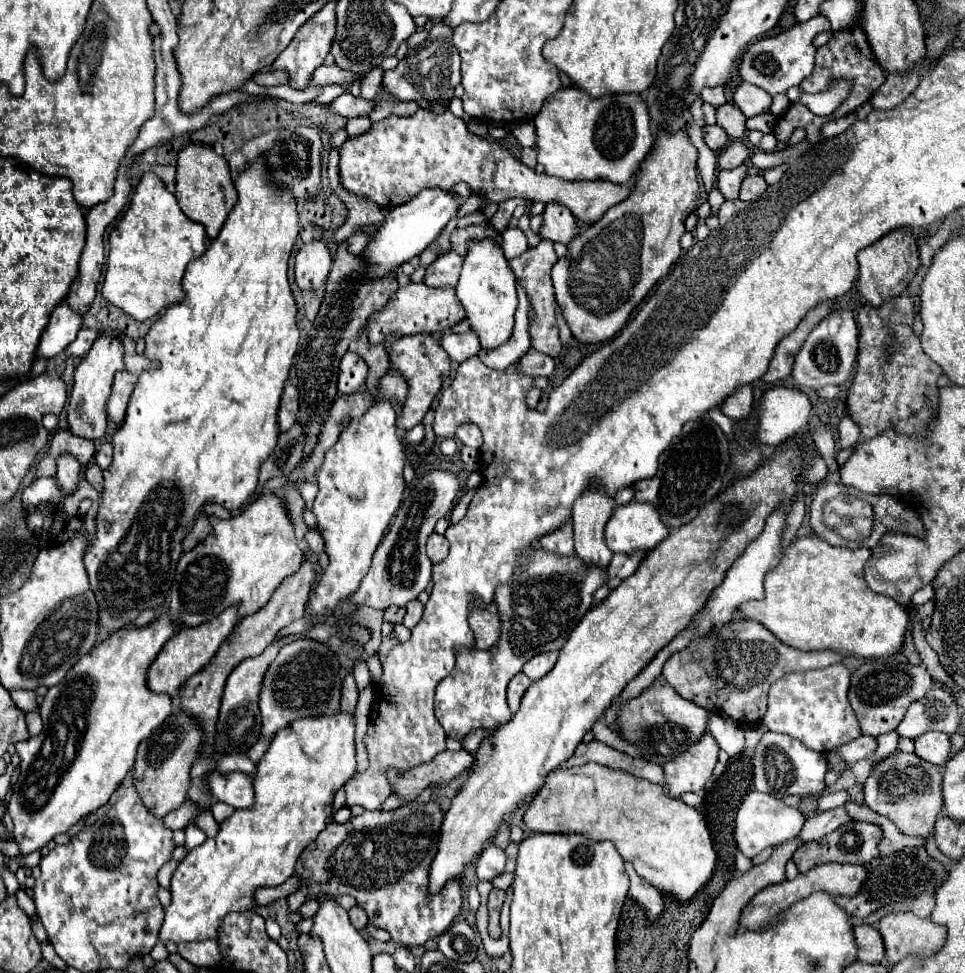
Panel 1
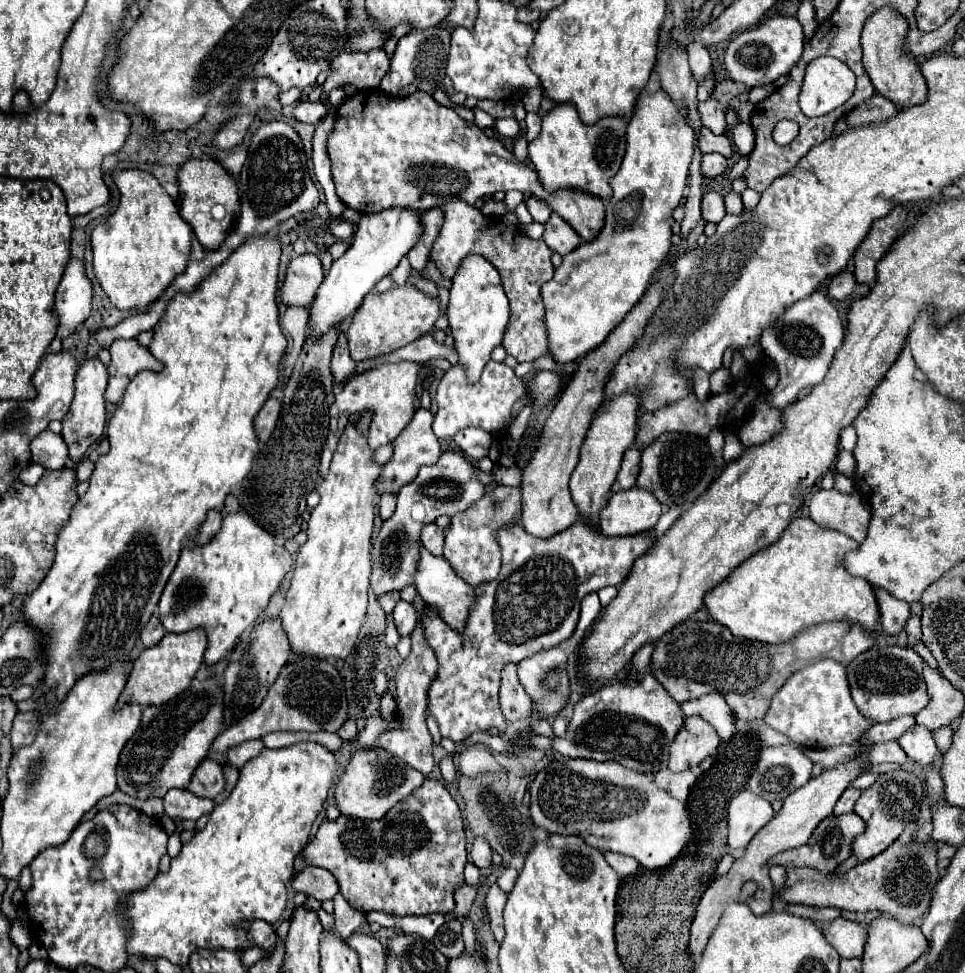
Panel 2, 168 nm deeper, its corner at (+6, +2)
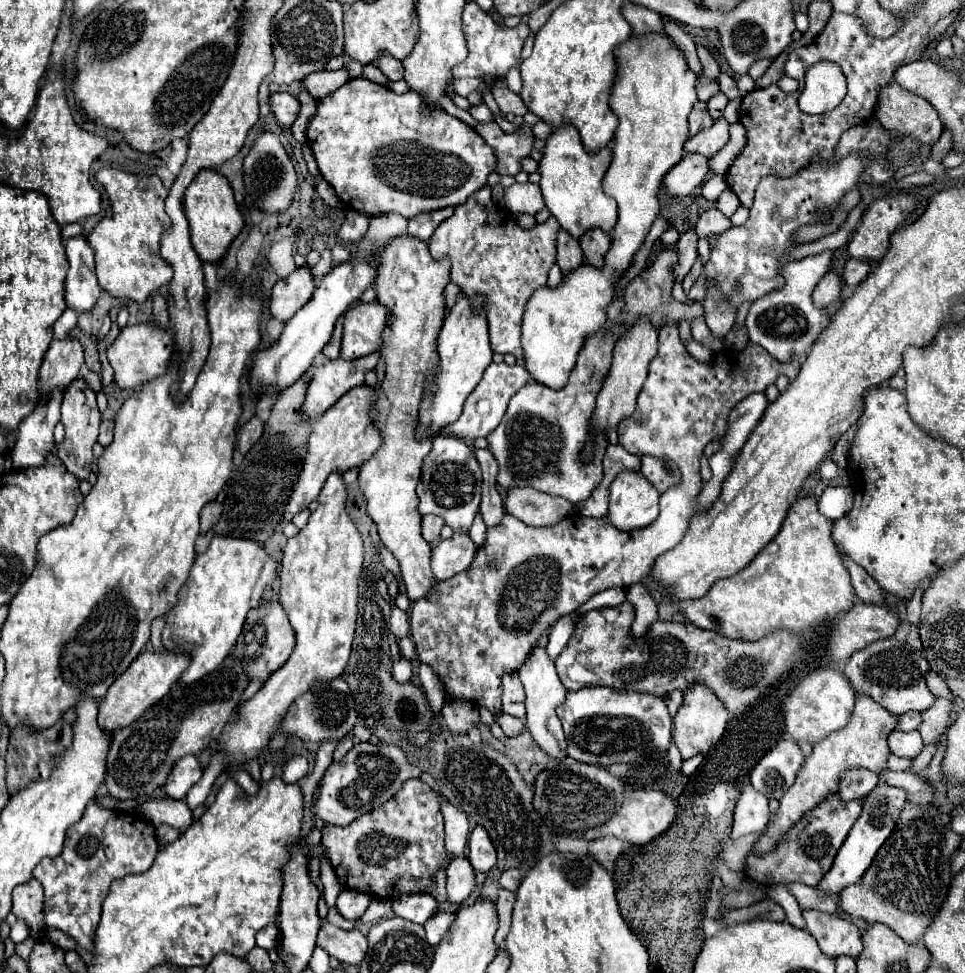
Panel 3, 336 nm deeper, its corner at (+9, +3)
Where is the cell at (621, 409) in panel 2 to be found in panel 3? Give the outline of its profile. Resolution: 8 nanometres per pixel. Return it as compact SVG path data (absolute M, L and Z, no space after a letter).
M639 318L639 322L635 322L635 326L631 326L631 330L627 330L627 334L621 336L619 342L615 344L609 374L597 396L597 408L593 414L595 430L609 432L609 428L617 428L617 424L623 418L633 414L637 394L643 388L647 370L649 370L649 362L653 360L655 354L657 354L657 328L651 326L651 322L647 322L647 318Z

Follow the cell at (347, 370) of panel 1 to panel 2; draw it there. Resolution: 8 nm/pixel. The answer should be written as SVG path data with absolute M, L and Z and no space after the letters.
M342 331L338 335L338 343L334 347L334 355L332 355L332 375L336 379L336 383L344 383L354 371L356 371L356 361L350 359L348 353L348 341L346 341L346 333Z

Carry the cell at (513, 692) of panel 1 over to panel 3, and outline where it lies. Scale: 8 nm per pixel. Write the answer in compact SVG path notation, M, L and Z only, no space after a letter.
M517 672L503 674L503 712L525 718L525 690Z

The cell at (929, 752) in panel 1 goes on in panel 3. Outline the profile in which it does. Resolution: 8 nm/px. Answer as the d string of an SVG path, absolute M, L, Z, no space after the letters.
M893 730L887 738L887 744L889 744L891 754L901 756L901 758L915 758L923 750L923 742L921 742L921 736L917 730L913 730L913 732Z

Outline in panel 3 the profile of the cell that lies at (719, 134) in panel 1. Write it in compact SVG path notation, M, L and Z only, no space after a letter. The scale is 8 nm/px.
M719 118L713 122L711 128L691 136L683 148L685 154L701 154L705 158L711 158L725 146L727 140L729 140L729 122L725 118Z

